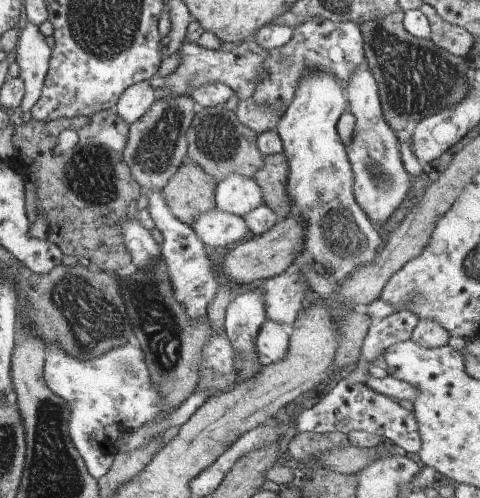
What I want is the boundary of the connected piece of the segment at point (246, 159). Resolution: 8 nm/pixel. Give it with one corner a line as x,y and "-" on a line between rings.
223,104
203,108
196,113
187,132
189,151
186,159
197,162
216,180
222,180
228,173
236,173
253,178
264,164
264,155
257,145
258,133
238,120
237,114
226,109

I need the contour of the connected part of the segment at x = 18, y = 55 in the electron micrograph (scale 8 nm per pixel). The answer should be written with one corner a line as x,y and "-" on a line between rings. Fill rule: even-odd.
26,21
26,26
21,30
19,39
11,60
15,60
20,67
19,77
25,86
25,93
18,113
31,110
34,103
40,98
41,90
49,69
49,58
51,57
51,48
44,39
45,36
40,33
40,29
30,21

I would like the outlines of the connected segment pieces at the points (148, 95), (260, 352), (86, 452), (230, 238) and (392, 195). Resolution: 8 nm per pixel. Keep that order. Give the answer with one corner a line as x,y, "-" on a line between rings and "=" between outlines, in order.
142,81
125,88
116,105
117,113
128,124
135,123
157,101
156,93
150,81
=
264,321
259,330
255,349
262,366
268,366
281,361
287,355
290,328
276,321
=
50,344
46,346
45,365
43,375
48,388
64,399
70,409
68,432
77,451
83,458
88,472
95,478
102,478
114,461
114,455
108,454
104,449
106,438
104,429
108,425
117,425
121,429
135,430
152,422
163,410
163,404
159,392
151,383
149,368
145,363
144,354
140,354
140,348
132,344
120,344
112,350
106,350
104,354
96,358
80,360
68,354
62,346
=
216,207
196,215
191,227
204,244
210,244
214,248
238,242
248,231
241,216
=
360,66
345,88
348,110
356,119
350,144
345,146
354,182
356,202
371,220
374,228
382,227
386,220
400,207
412,185
413,178
407,173
401,159
401,144
397,133
386,122
374,75

